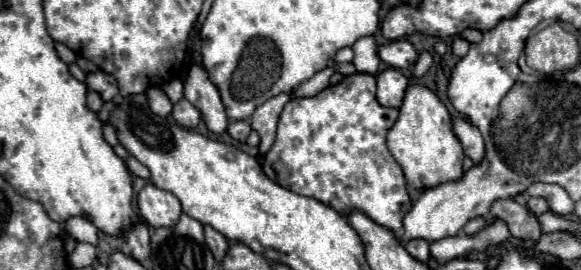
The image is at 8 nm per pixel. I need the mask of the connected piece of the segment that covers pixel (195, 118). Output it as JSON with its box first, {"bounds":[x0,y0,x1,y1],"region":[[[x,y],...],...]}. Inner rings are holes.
{"bounds":[172,99,202,129],"region":[[[180,99],[176,105],[174,105],[174,111],[172,111],[172,117],[186,129],[196,129],[202,115],[200,111],[186,99]]]}

